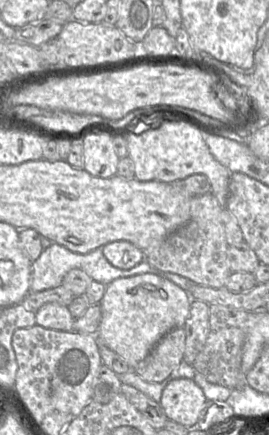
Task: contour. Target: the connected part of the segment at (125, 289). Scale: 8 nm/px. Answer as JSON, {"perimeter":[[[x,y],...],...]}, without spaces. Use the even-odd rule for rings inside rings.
{"perimeter":[[[159,275],[118,278],[106,286],[99,303],[101,322],[96,338],[134,369],[168,332],[184,327],[191,301],[187,291]]]}

